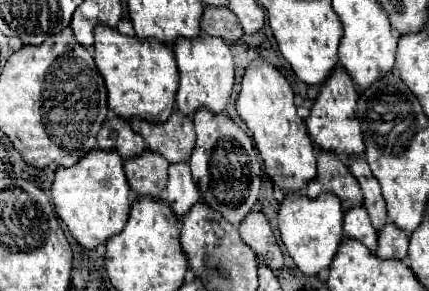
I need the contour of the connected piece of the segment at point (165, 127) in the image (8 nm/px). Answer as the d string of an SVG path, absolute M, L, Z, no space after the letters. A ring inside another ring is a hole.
M173 109L171 117L163 123L151 123L139 117L133 117L129 123L133 131L143 135L147 147L161 153L169 163L189 159L189 151L195 143L195 129L191 117Z

